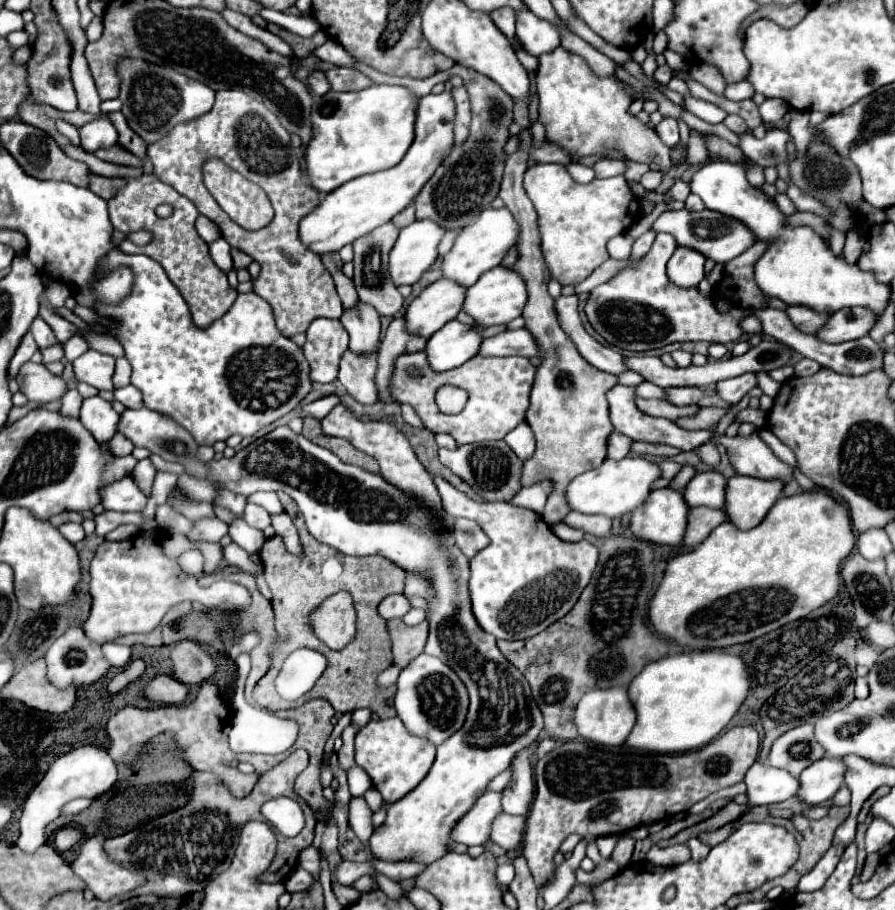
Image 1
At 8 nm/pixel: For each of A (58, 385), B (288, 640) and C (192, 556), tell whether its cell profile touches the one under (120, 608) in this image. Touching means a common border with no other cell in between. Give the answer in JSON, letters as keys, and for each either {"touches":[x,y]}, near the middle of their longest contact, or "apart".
{"A":"apart","B":"apart","C":{"touches":[179,565]}}

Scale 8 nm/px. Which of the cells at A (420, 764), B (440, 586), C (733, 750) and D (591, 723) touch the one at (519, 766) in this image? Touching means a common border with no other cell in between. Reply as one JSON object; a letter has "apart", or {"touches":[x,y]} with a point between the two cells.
{"A":"apart","B":{"touches":[514,757]},"C":{"touches":[533,790]},"D":"apart"}

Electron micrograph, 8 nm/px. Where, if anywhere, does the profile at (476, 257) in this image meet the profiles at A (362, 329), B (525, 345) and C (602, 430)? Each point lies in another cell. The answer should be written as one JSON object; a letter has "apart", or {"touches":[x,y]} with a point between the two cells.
{"A":"apart","B":"apart","C":{"touches":[515,221]}}

